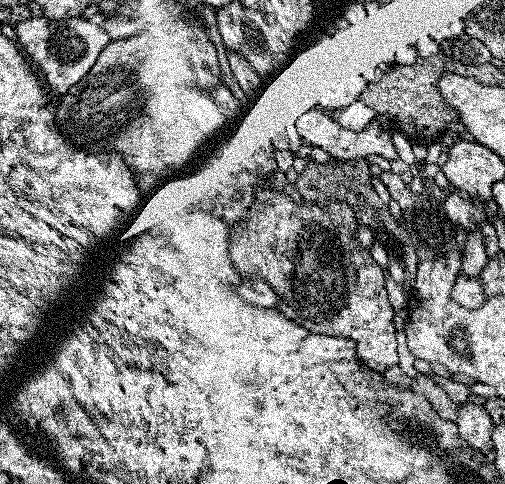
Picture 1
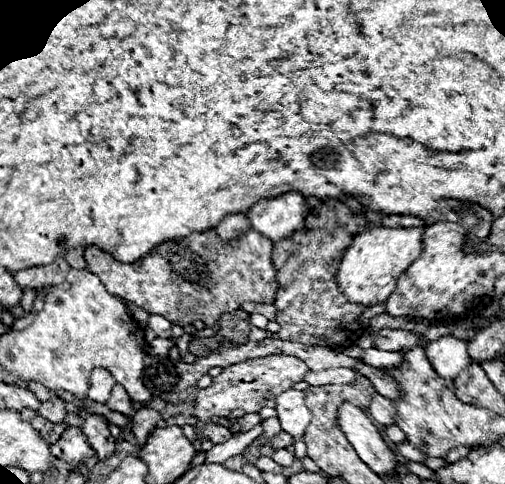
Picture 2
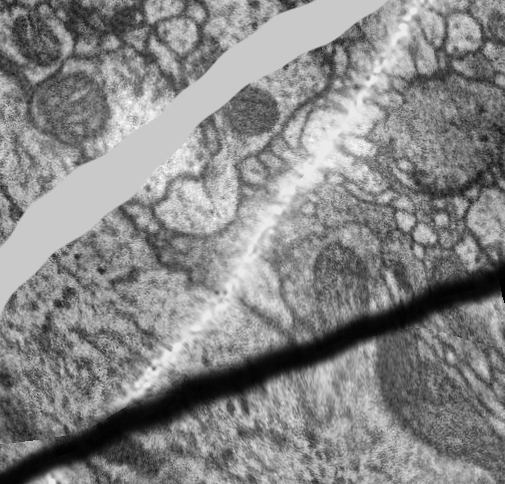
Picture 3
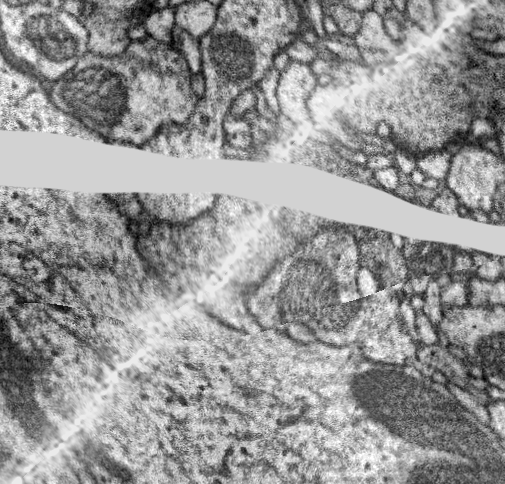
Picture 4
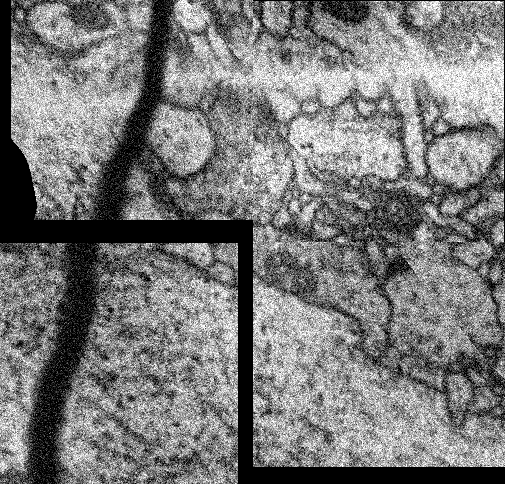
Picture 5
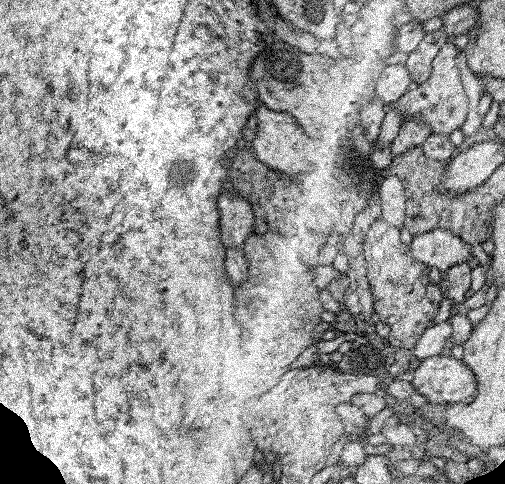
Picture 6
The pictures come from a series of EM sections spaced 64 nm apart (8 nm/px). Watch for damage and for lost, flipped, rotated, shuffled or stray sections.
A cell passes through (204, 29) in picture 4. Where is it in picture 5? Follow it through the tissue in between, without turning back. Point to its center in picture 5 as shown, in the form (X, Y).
(187, 14)

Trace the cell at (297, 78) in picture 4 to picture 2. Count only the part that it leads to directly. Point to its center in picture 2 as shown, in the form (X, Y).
(361, 433)

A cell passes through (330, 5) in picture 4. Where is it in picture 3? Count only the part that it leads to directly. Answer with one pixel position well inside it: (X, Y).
(361, 55)

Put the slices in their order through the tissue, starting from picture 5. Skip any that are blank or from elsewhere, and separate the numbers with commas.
5, 6, 2, 1, 3, 4

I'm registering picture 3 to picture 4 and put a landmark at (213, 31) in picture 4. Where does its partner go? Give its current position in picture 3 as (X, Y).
(199, 48)

